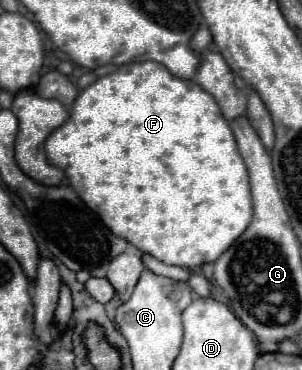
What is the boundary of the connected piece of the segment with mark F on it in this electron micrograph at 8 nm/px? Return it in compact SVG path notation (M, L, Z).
M157 61L121 65L117 71L97 79L87 89L83 89L71 107L69 119L59 129L55 129L55 133L51 133L51 137L47 137L45 153L47 153L47 159L51 161L51 165L65 171L69 185L75 189L75 193L79 193L79 197L85 201L85 205L93 213L99 215L99 219L111 229L111 233L115 233L117 237L123 237L125 241L135 245L141 253L153 255L155 259L159 259L167 265L193 269L203 263L213 263L221 253L225 253L235 243L235 239L247 229L247 225L251 223L251 217L253 217L247 169L245 169L245 163L237 151L237 143L231 133L231 127L223 119L217 101L207 91L203 91L197 83L173 77Z

